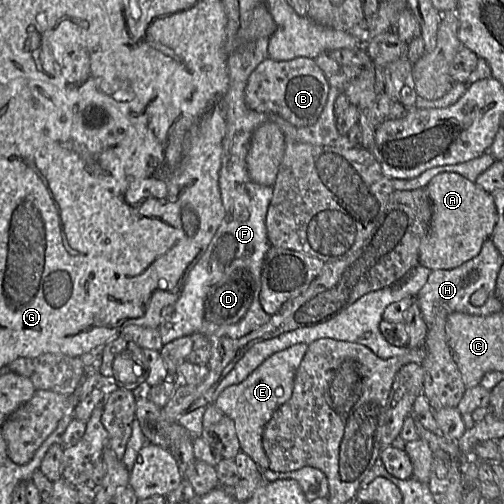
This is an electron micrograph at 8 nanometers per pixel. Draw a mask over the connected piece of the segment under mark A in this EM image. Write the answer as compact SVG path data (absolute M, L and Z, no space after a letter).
M455 172L437 174L425 190L432 203L432 218L429 230L420 243L419 264L430 270L453 269L476 257L489 239L497 221L497 210L491 193Z

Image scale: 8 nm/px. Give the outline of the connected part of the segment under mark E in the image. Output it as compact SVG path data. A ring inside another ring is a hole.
M298 343L274 353L244 381L226 387L214 402L225 416L233 420L241 451L251 457L260 470L269 469L269 460L262 445L264 427L274 412L291 398L295 374L307 349L308 344Z

